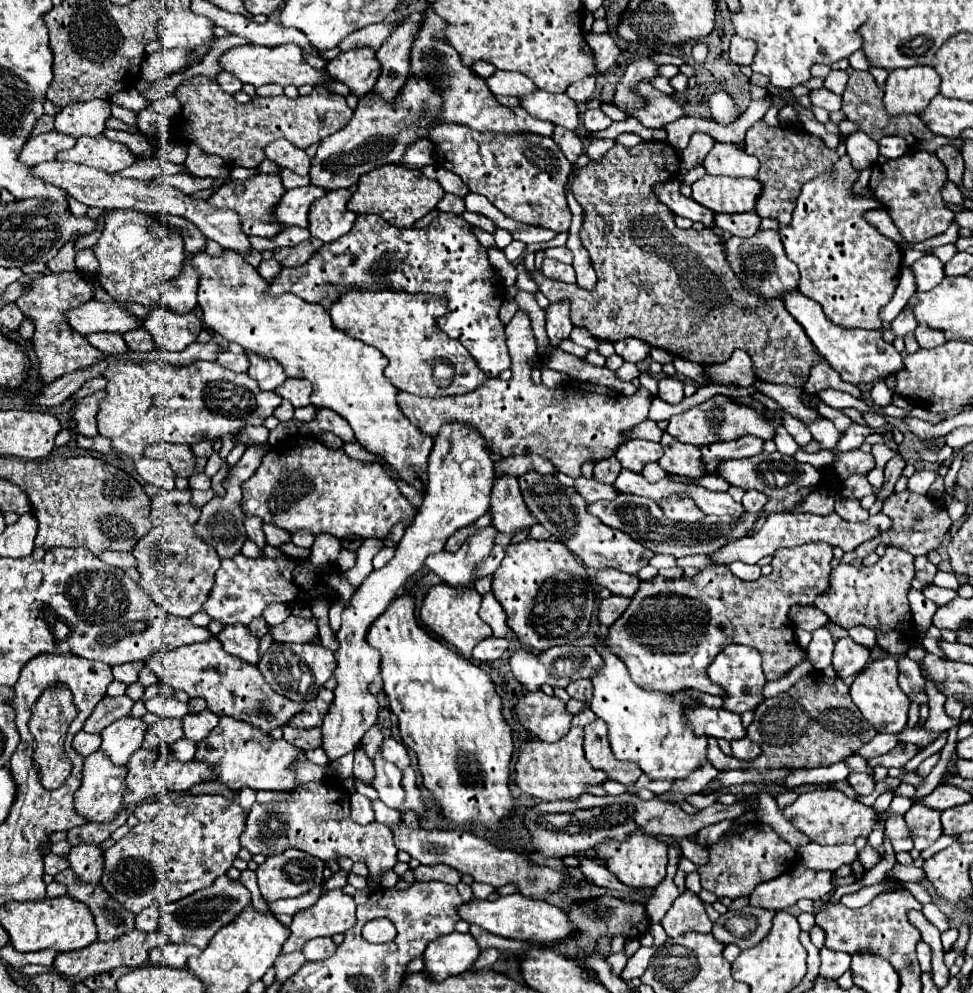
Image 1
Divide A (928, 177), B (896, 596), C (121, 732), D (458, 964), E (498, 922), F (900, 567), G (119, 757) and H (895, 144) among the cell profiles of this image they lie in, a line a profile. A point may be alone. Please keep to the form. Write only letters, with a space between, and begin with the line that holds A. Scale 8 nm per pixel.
A
B F
C G
D
E
H

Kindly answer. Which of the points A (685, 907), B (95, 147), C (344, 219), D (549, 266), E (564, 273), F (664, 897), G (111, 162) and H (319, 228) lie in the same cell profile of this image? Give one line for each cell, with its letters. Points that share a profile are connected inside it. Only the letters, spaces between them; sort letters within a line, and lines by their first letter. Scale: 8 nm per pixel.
A
B G
C H
D E
F

